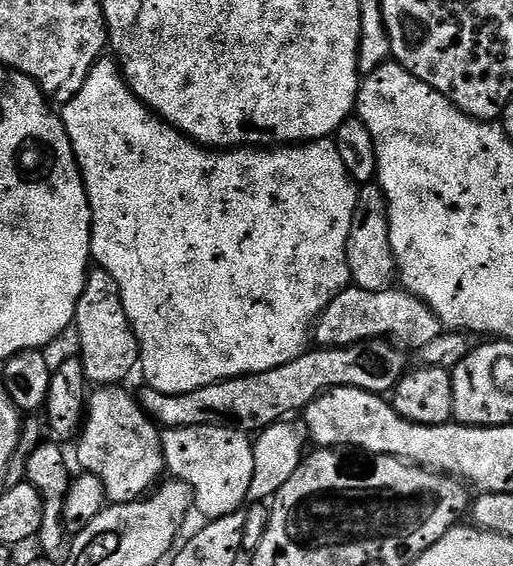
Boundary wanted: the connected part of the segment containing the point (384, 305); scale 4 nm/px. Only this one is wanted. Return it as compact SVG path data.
M353 285L341 291L325 309L314 324L312 339L319 348L347 347L366 343L370 339L385 339L403 348L419 349L436 339L444 328L436 313L423 299L418 299L405 289L387 289L366 292Z

